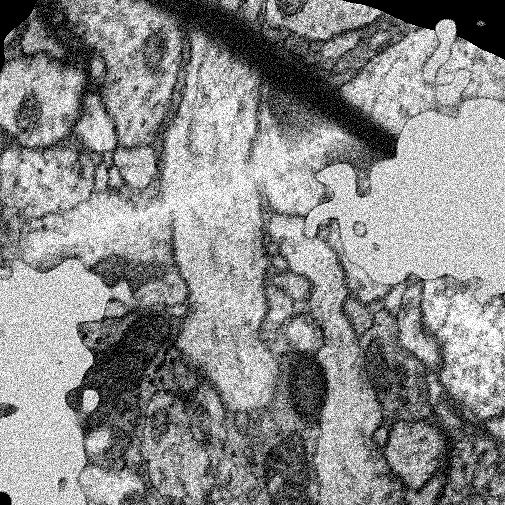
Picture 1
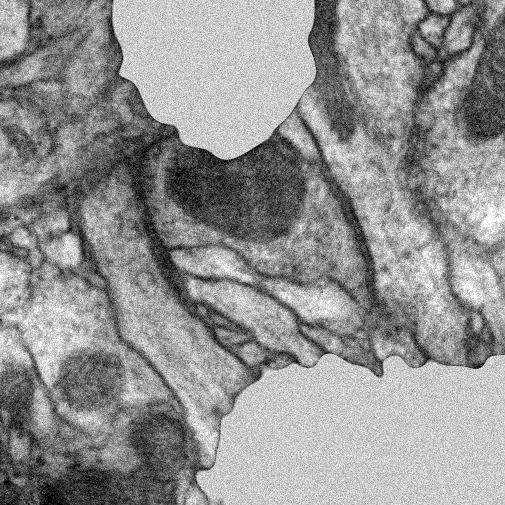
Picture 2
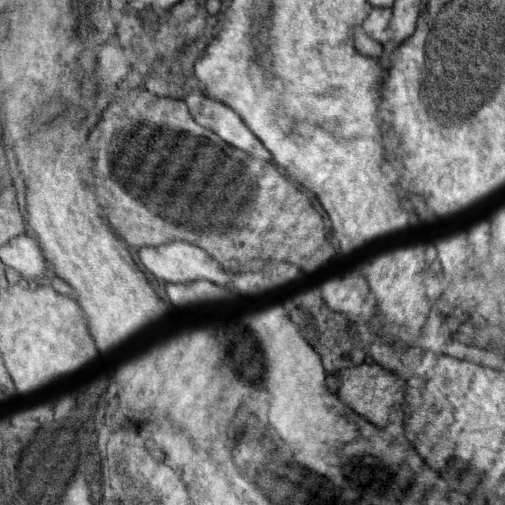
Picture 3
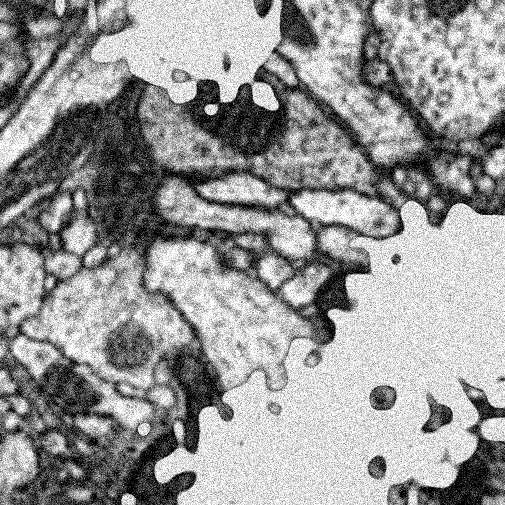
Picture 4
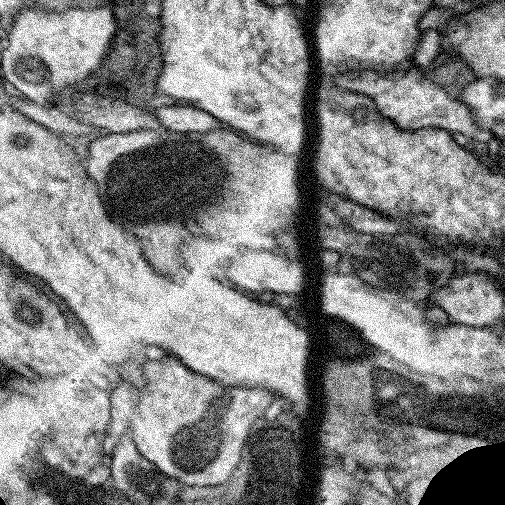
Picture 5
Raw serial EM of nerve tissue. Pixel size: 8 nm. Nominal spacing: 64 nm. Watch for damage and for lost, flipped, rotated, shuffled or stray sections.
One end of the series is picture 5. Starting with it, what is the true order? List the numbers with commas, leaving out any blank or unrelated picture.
5, 1, 3, 2, 4

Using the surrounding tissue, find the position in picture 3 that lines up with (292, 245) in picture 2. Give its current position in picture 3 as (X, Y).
(258, 239)

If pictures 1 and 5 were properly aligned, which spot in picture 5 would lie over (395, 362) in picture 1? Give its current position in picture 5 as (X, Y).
(389, 255)

